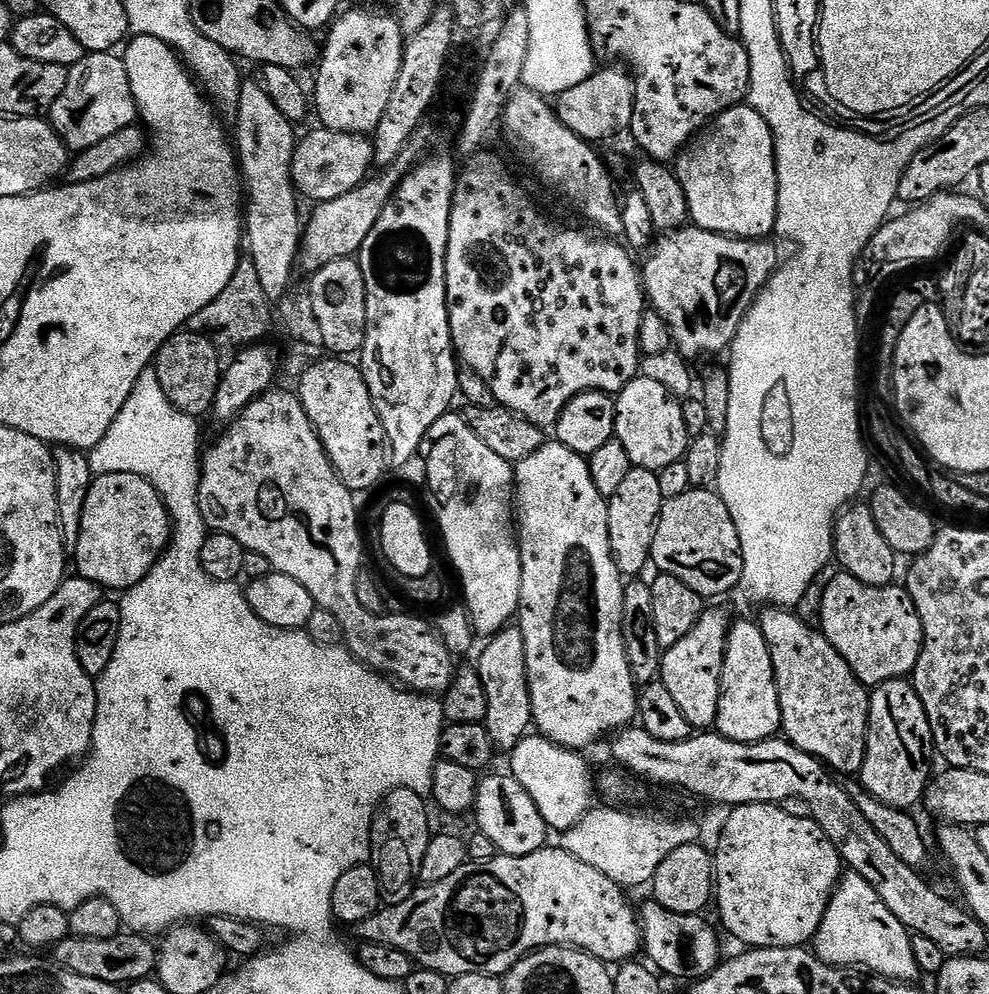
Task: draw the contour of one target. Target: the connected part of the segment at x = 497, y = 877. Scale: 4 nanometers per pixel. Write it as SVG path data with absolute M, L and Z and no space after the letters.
M545 846L539 848L537 852L531 852L525 856L505 856L503 854L492 854L485 860L476 863L465 862L458 870L454 870L454 874L450 874L450 878L442 878L442 882L434 882L433 884L425 884L417 887L410 894L410 898L406 898L406 902L401 904L393 904L391 906L381 906L370 918L366 918L358 925L358 932L364 935L363 939L370 944L385 944L386 946L394 946L398 950L402 950L421 968L429 968L435 972L441 972L446 977L461 976L462 974L486 974L487 976L505 977L518 961L528 955L529 952L535 952L537 948L547 948L549 946L571 946L590 953L594 958L605 962L628 962L633 959L632 956L642 948L642 933L638 921L637 913L628 906L625 889L615 884L610 878L606 878L606 874L602 874L602 870L594 870L594 866L586 866L586 862L582 862L578 858L574 858L574 854L566 854L566 850L562 850L558 846Z

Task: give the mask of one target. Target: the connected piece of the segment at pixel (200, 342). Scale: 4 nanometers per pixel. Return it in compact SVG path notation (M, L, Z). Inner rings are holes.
M181 330L169 338L156 353L154 367L158 374L158 382L162 382L162 390L166 390L166 398L178 410L188 416L203 417L204 411L211 409L216 401L216 391L220 385L222 363L217 345L207 336L196 332Z

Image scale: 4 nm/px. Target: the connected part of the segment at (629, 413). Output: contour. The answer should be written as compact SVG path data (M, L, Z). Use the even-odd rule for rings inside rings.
M637 375L615 397L615 401L614 438L622 442L633 468L645 468L658 474L666 466L684 459L690 437L686 430L686 420L682 418L682 403L670 394L670 390L666 390L666 386Z

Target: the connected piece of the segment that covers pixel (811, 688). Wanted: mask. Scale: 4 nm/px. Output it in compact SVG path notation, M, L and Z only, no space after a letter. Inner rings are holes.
M768 608L758 617L766 646L770 650L770 662L776 675L776 689L780 699L780 722L783 735L789 744L801 748L829 769L859 773L864 765L864 743L868 737L868 702L870 692L850 670L850 666L834 650L819 627L812 628L807 619L795 616L784 608Z

